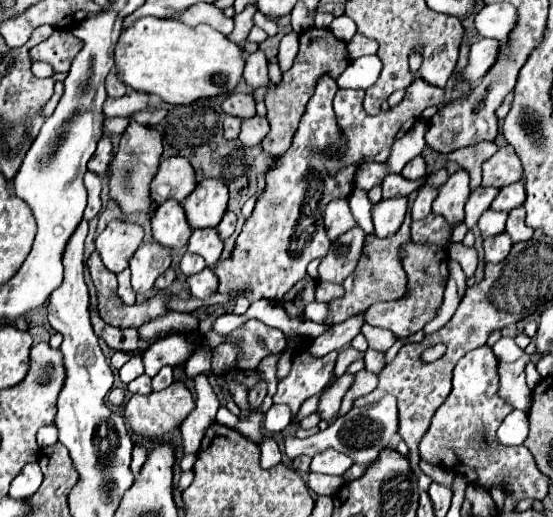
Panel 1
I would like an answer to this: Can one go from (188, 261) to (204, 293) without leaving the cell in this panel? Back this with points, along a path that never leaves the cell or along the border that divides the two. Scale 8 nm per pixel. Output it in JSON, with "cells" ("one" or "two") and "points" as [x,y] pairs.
{"cells":"two","points":[[188,276],[200,273],[200,271],[203,271],[207,266]]}

